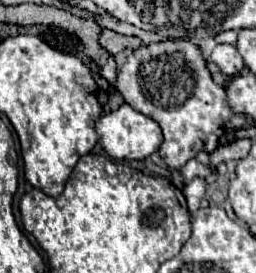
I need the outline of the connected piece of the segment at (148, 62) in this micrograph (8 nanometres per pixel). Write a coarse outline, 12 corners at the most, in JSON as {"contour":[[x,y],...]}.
{"contour":[[188,40],[140,46],[116,88],[180,170],[234,116]]}

